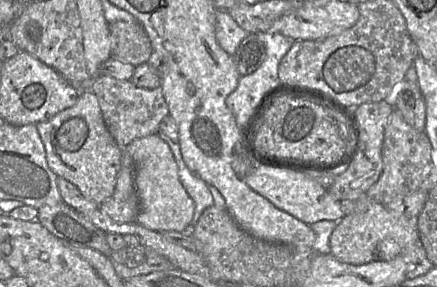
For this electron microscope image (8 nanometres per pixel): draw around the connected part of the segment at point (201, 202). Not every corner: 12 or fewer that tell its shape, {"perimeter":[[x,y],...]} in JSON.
{"perimeter":[[161,130],[178,165],[179,179],[195,203],[194,227],[214,206],[207,183],[189,170],[179,143]]}

